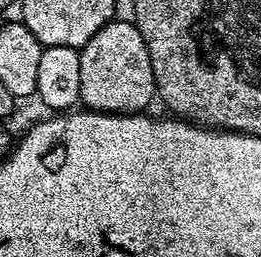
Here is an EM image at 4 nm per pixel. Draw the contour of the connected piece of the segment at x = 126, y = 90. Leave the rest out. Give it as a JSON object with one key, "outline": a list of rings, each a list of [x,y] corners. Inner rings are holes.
{"outline":[[[112,20],[106,26],[100,28],[100,32],[96,32],[96,36],[92,36],[92,40],[88,40],[88,44],[84,44],[79,50],[80,56],[80,102],[85,109],[98,110],[102,114],[137,114],[147,109],[146,105],[150,101],[155,101],[156,91],[154,88],[154,77],[152,76],[152,60],[148,60],[148,44],[144,44],[144,36],[140,36],[140,32],[134,27],[133,21],[118,22]]]}

